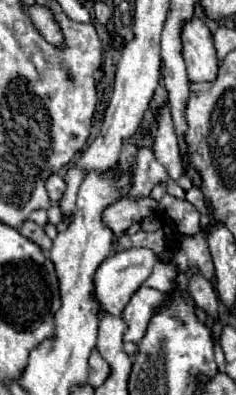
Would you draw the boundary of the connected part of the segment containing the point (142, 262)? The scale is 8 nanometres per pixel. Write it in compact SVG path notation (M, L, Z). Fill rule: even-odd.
M143 247L127 249L127 251L107 257L103 261L103 265L99 265L99 269L95 271L95 281L93 281L95 283L93 297L99 303L101 315L119 315L123 311L123 305L127 305L131 293L135 293L135 289L139 289L139 285L151 275L155 263L157 263L155 253L151 253L151 249L143 249Z

